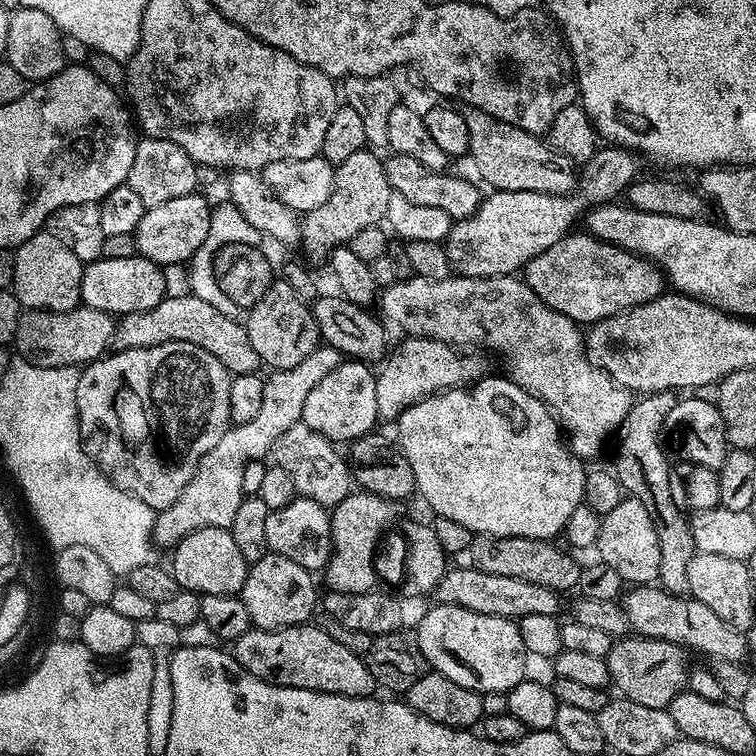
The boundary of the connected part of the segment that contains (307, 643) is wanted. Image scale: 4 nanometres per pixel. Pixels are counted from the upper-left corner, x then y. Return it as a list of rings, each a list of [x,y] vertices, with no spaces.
[[[315,623],[296,624],[293,628],[267,628],[251,627],[242,638],[234,642],[234,655],[236,661],[243,666],[254,678],[262,678],[267,684],[277,684],[287,688],[301,688],[302,690],[314,690],[326,694],[338,694],[339,696],[366,696],[371,697],[372,691],[377,691],[376,680],[370,674],[365,657],[354,654],[342,646],[342,642],[334,642],[330,634],[326,634]]]

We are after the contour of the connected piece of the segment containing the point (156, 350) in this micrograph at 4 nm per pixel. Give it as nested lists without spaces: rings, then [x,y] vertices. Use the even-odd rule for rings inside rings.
[[[162,342],[162,346],[126,348],[113,351],[101,359],[93,360],[81,371],[78,378],[76,401],[78,402],[78,422],[80,423],[80,438],[84,442],[84,453],[96,463],[98,470],[108,481],[114,486],[118,486],[118,490],[126,490],[126,494],[134,494],[134,498],[142,498],[142,502],[146,502],[146,506],[151,508],[166,509],[174,502],[178,502],[182,490],[186,490],[190,478],[194,478],[194,470],[200,459],[210,450],[214,450],[218,438],[222,438],[222,434],[230,426],[231,381],[232,376],[222,366],[222,362],[218,362],[218,358],[214,358],[214,354],[210,354],[206,350],[202,350],[202,346],[194,346],[190,342]]]

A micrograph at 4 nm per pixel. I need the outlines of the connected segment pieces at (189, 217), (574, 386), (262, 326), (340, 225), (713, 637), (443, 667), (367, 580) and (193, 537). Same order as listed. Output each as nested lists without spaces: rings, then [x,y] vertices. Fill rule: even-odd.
[[[193,194],[183,196],[182,198],[170,198],[170,202],[162,202],[162,206],[145,208],[134,233],[138,255],[161,266],[165,264],[187,265],[194,253],[202,246],[202,242],[206,241],[207,230],[210,227],[212,212],[210,201],[208,202],[206,197],[200,195],[204,194]]]
[[[413,274],[408,280],[398,280],[383,289],[378,296],[379,304],[379,315],[392,316],[393,322],[408,336],[425,336],[457,346],[481,344],[482,347],[497,352],[504,363],[503,371],[508,379],[522,386],[522,390],[534,394],[534,398],[541,400],[552,411],[573,456],[579,456],[581,461],[588,462],[591,456],[596,456],[603,450],[608,435],[610,440],[633,406],[633,393],[610,379],[599,366],[588,359],[586,340],[576,321],[546,306],[519,275],[486,276],[479,280],[473,276],[453,274],[447,280],[427,280]]]
[[[282,278],[273,279],[266,294],[262,294],[256,305],[247,309],[246,316],[250,346],[254,346],[254,354],[258,354],[261,365],[269,364],[269,369],[290,370],[290,366],[298,366],[306,354],[319,348],[322,343],[311,307],[301,302],[298,294],[294,294]]]
[[[361,150],[350,154],[346,162],[342,162],[335,169],[336,184],[332,193],[322,206],[303,213],[299,221],[299,247],[312,260],[327,261],[333,248],[347,245],[358,230],[366,230],[366,226],[377,226],[384,220],[386,202],[393,192],[387,184],[384,173],[384,160],[376,157],[372,150]]]
[[[632,586],[627,589],[628,604],[626,613],[628,627],[637,636],[649,640],[665,640],[673,646],[680,644],[684,648],[693,648],[696,652],[708,656],[709,661],[725,660],[735,664],[744,664],[748,656],[748,640],[741,629],[730,626],[702,602],[693,600],[684,594],[673,594],[659,586]]]
[[[436,604],[414,629],[420,653],[431,671],[440,672],[450,682],[466,686],[478,693],[507,692],[526,679],[519,623],[515,619],[494,614],[478,614],[453,604]]]
[[[353,490],[342,502],[331,509],[332,555],[322,569],[327,591],[366,594],[377,587],[374,574],[374,554],[378,541],[393,527],[397,505],[393,501],[376,496],[372,492]],[[392,524],[392,525],[391,525]],[[377,539],[377,540],[376,540]]]
[[[203,528],[186,534],[171,549],[170,571],[177,585],[185,592],[195,592],[200,596],[222,594],[234,596],[240,593],[248,577],[250,565],[238,546],[234,543],[231,531],[227,528]]]

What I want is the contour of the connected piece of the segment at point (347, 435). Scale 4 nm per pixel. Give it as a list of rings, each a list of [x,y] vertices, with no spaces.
[[[345,359],[337,368],[330,370],[314,390],[306,397],[306,406],[302,406],[301,421],[318,430],[326,439],[333,442],[351,442],[360,436],[367,436],[378,424],[378,390],[376,372],[367,363]]]

